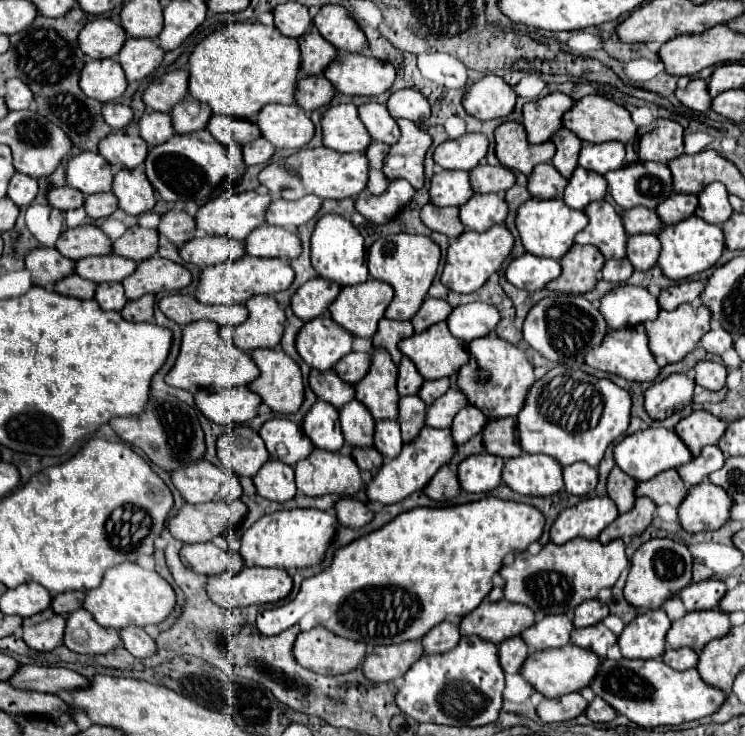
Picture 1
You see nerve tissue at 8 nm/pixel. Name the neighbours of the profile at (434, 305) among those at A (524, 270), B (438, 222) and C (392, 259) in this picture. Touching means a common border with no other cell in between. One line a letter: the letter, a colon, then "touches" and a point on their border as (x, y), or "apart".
A: apart
B: apart
C: touches (419, 308)

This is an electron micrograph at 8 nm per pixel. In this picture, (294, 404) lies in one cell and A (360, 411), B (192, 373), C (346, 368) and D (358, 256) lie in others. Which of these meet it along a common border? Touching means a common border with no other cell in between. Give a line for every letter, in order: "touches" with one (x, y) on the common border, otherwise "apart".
A: apart
B: touches (257, 367)
C: apart
D: apart

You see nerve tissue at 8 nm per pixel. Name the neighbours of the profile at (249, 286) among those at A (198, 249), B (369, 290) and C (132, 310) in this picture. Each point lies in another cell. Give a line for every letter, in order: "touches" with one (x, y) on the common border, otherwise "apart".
A: touches (223, 262)
B: apart
C: apart

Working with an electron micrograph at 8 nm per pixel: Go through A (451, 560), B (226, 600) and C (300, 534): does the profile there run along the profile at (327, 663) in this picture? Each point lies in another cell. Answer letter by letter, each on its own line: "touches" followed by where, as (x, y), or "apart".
A: touches (345, 637)
B: apart
C: apart

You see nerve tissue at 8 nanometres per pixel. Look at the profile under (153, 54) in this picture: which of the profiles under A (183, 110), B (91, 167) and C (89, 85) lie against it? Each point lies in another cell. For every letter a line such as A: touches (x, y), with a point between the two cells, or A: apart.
A: apart
B: apart
C: touches (122, 69)

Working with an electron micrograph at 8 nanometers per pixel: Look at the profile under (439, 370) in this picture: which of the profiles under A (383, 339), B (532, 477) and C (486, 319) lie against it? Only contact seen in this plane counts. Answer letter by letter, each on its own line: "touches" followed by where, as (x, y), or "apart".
A: touches (401, 341)
B: apart
C: touches (453, 334)

